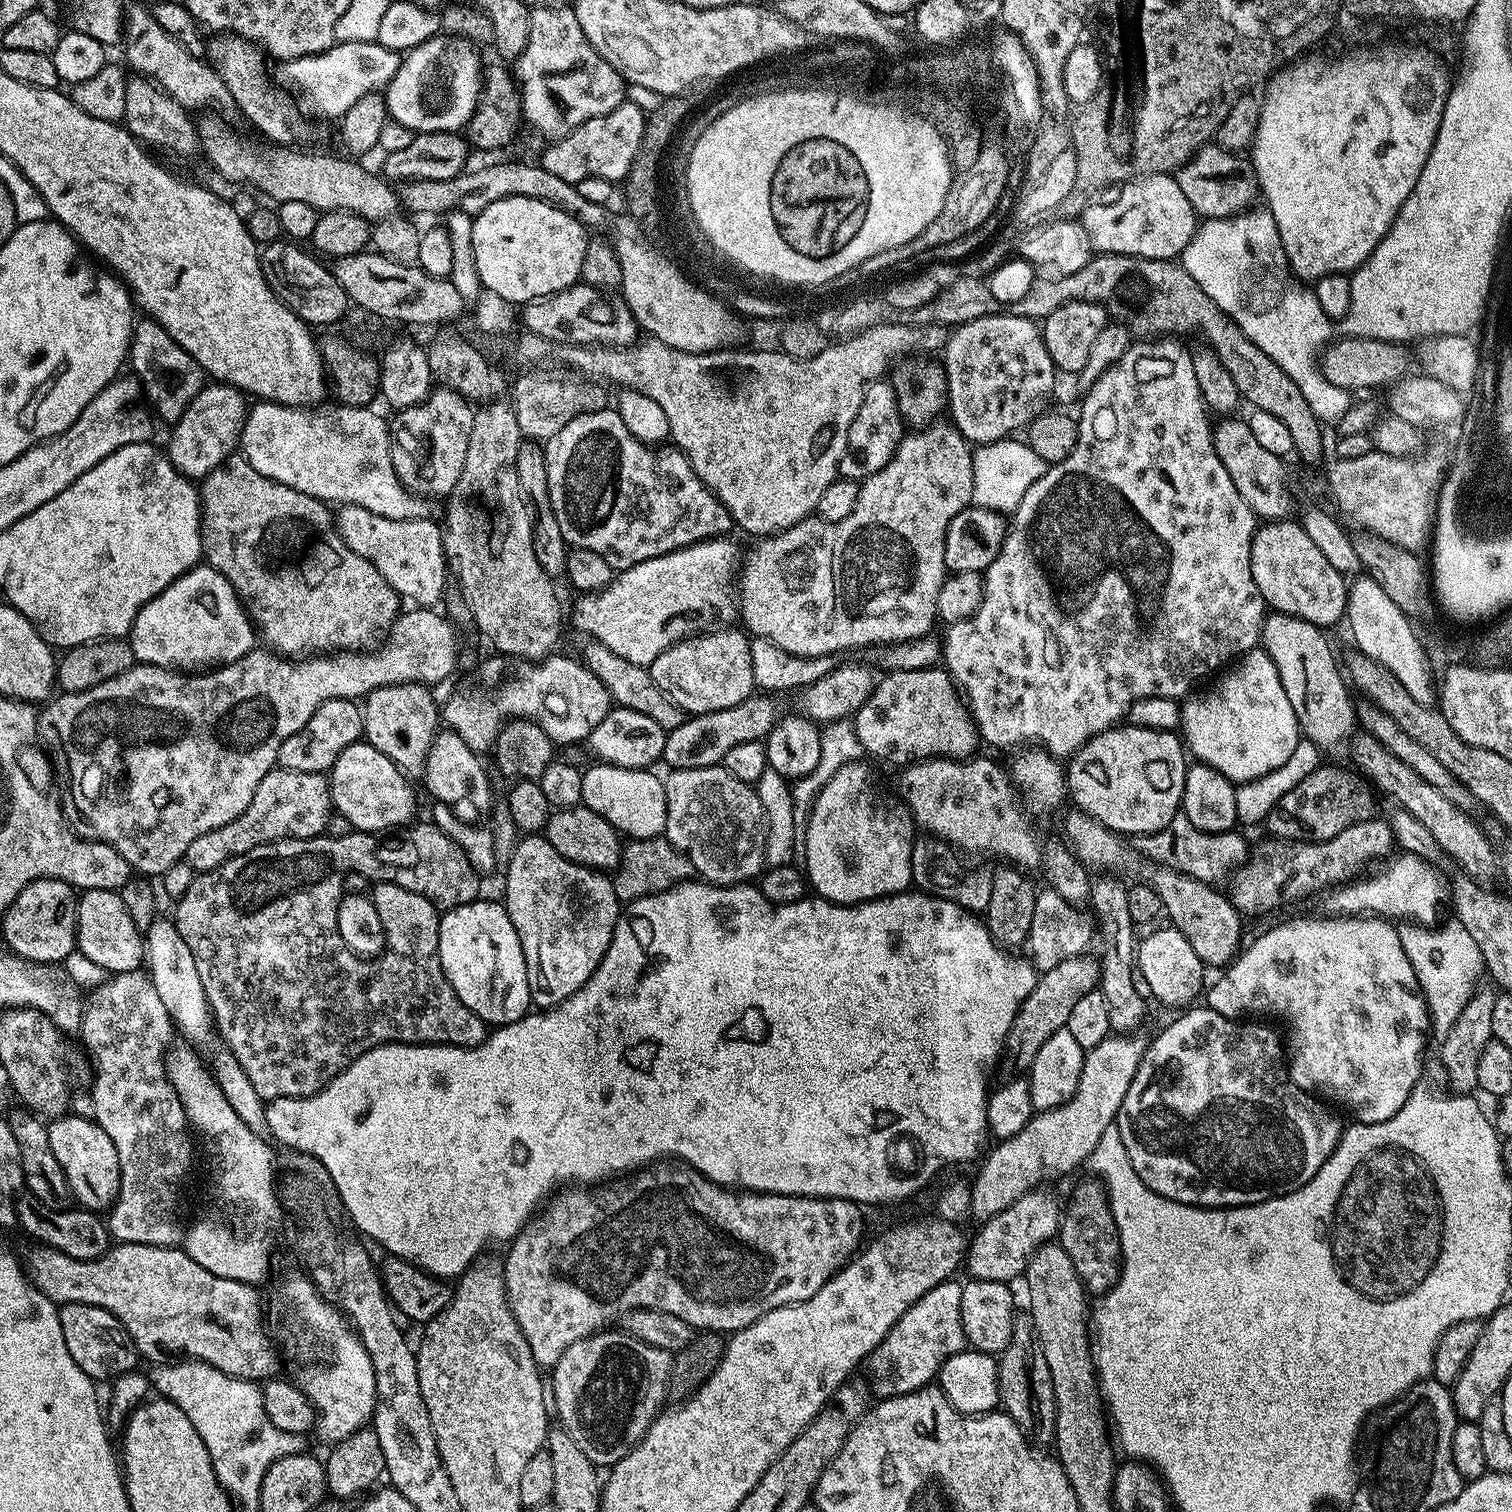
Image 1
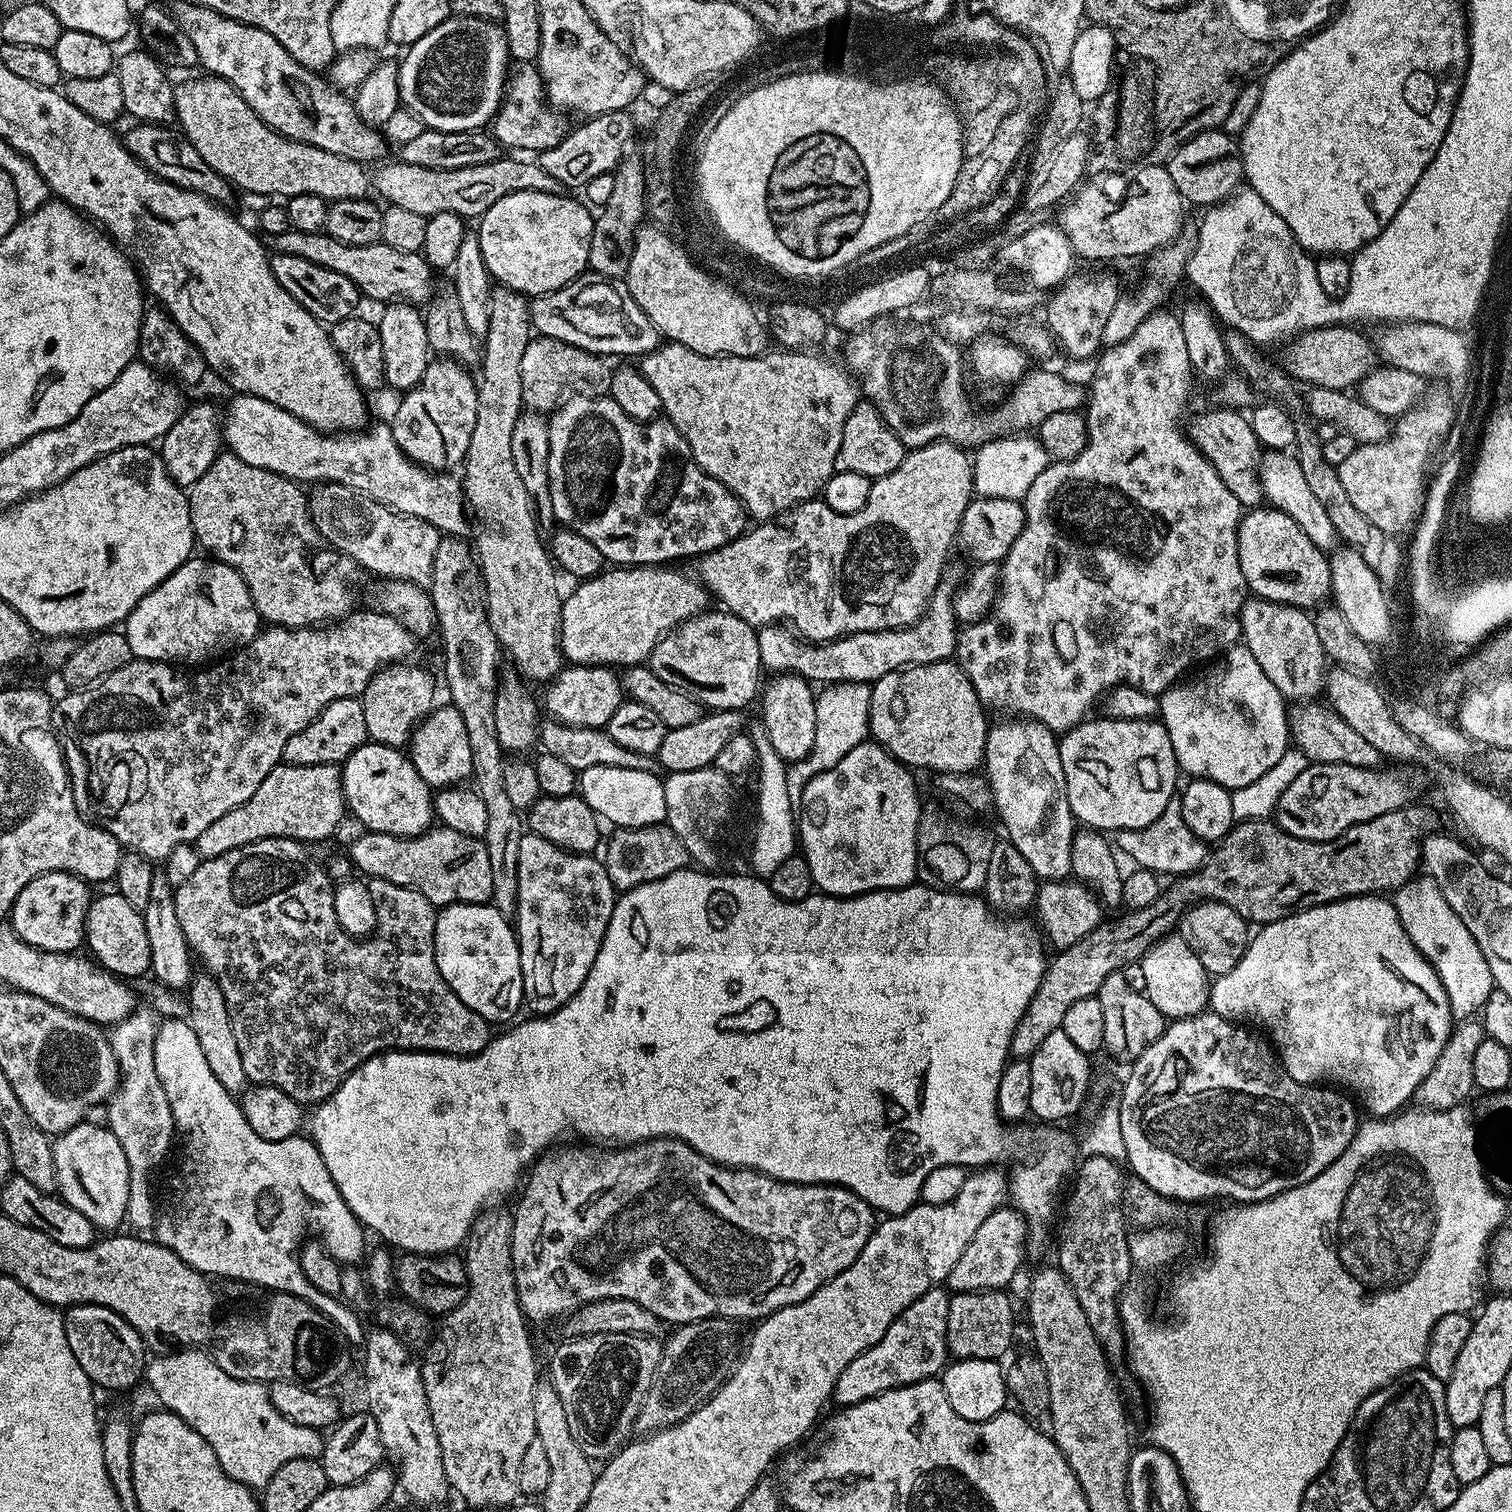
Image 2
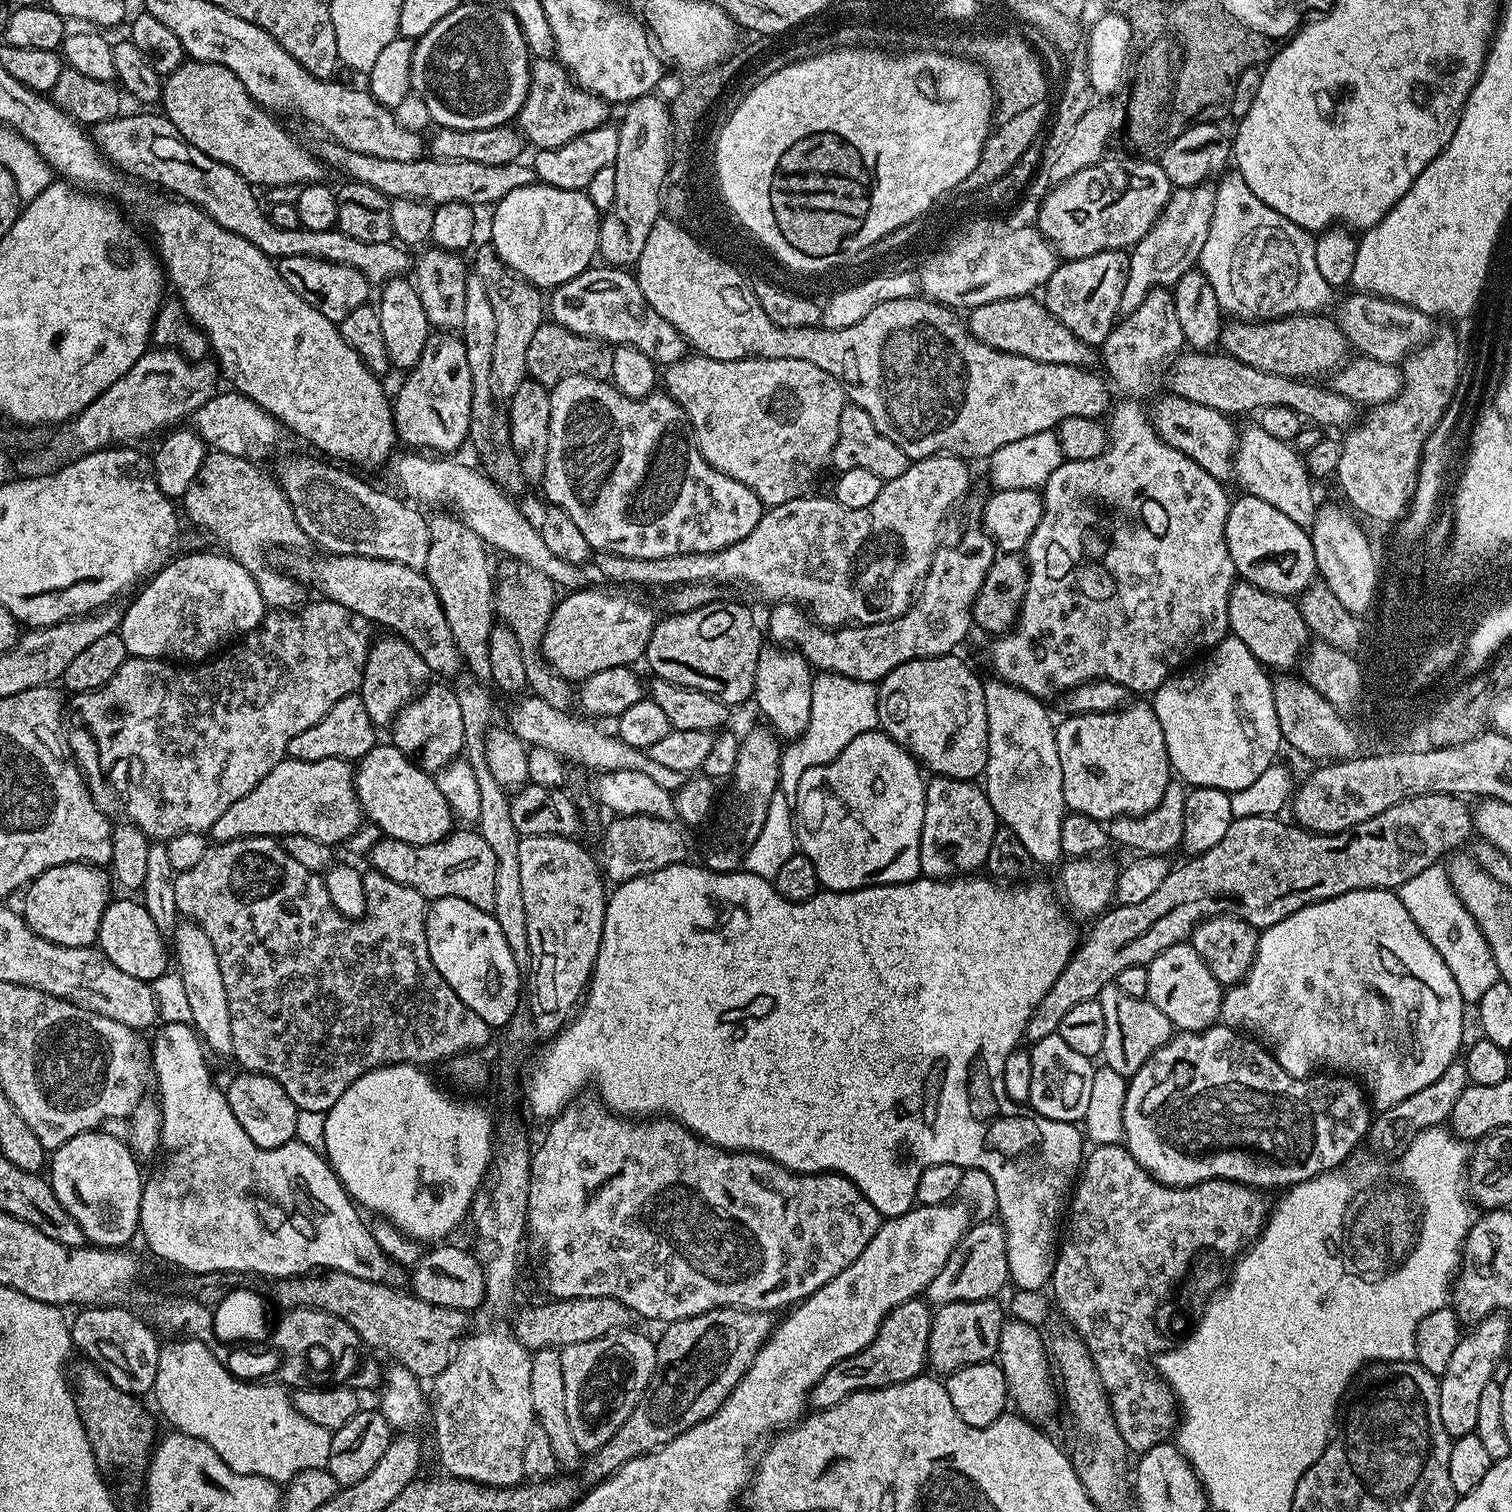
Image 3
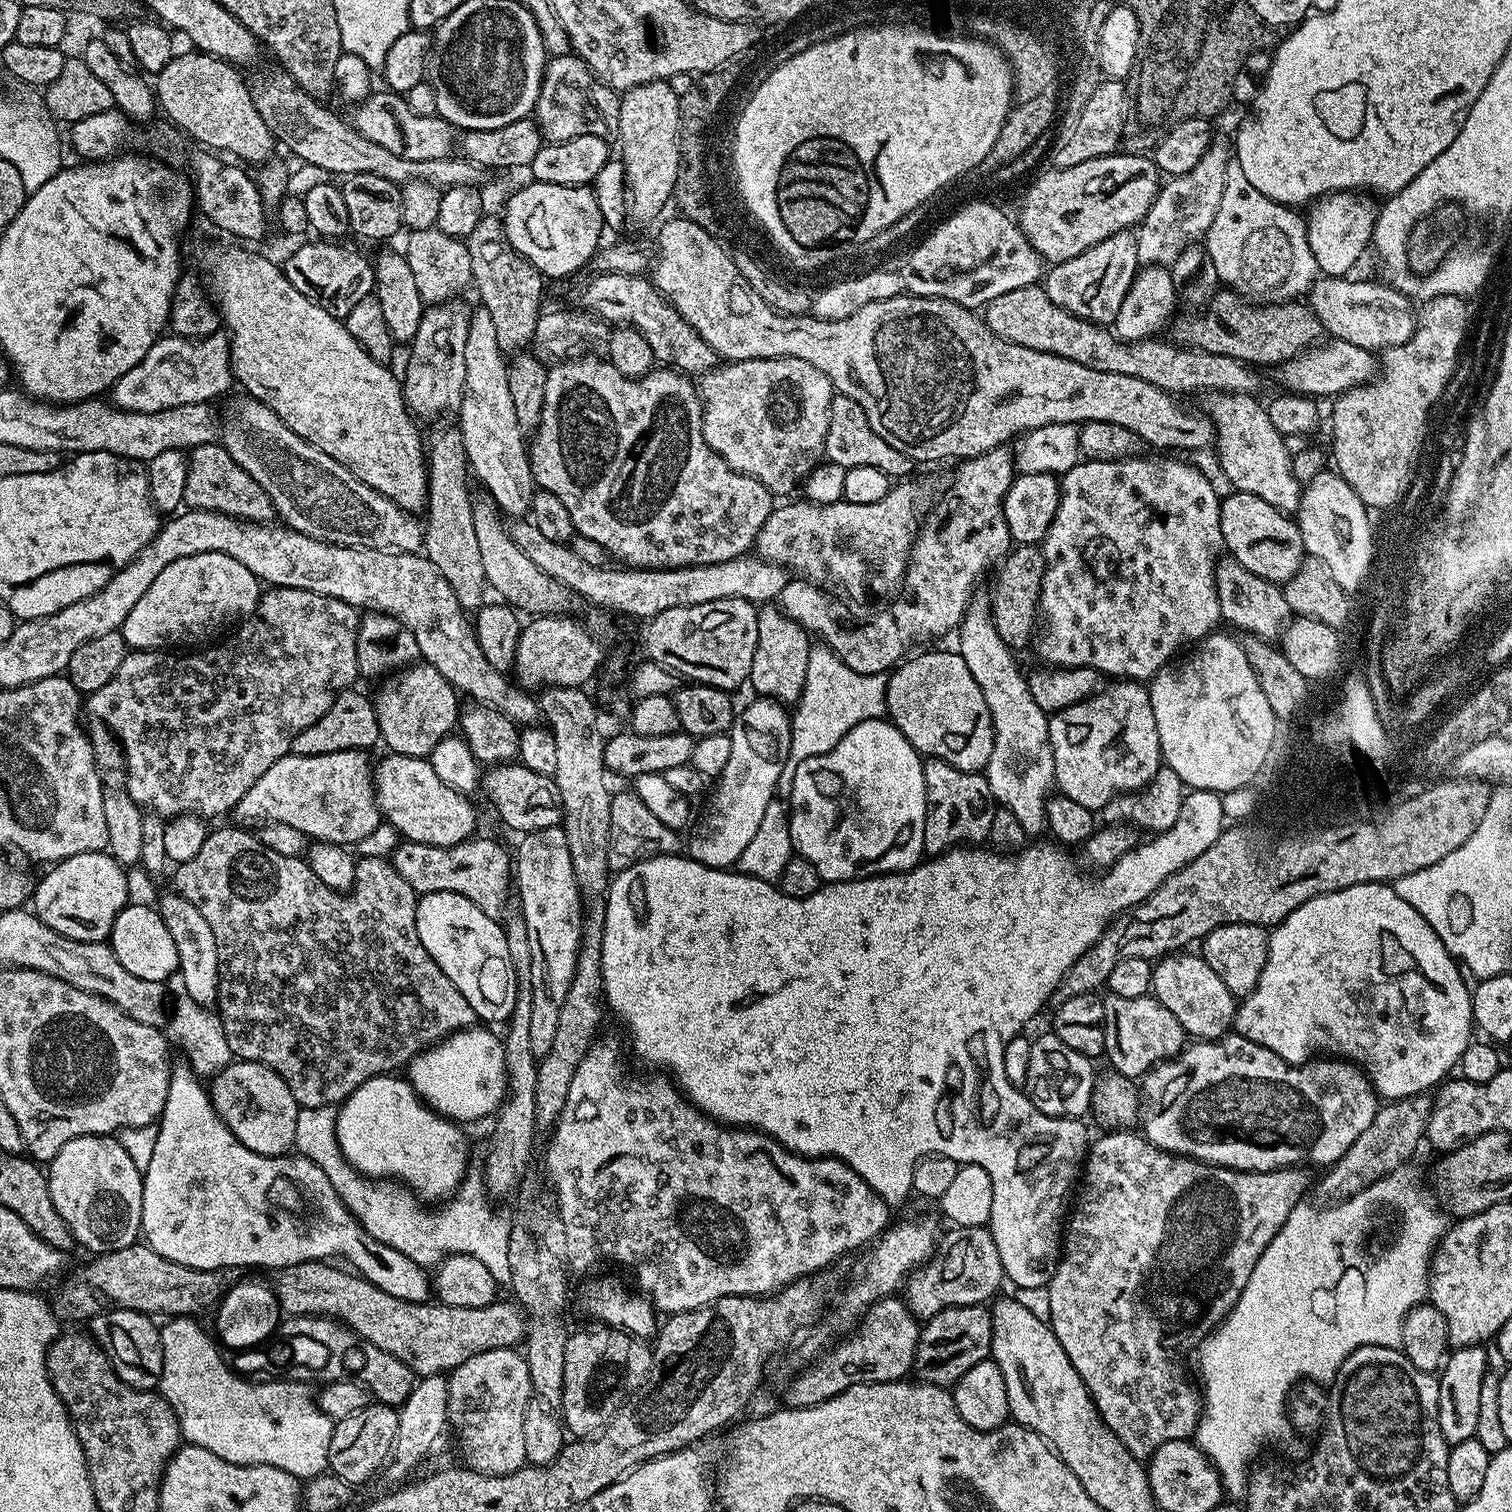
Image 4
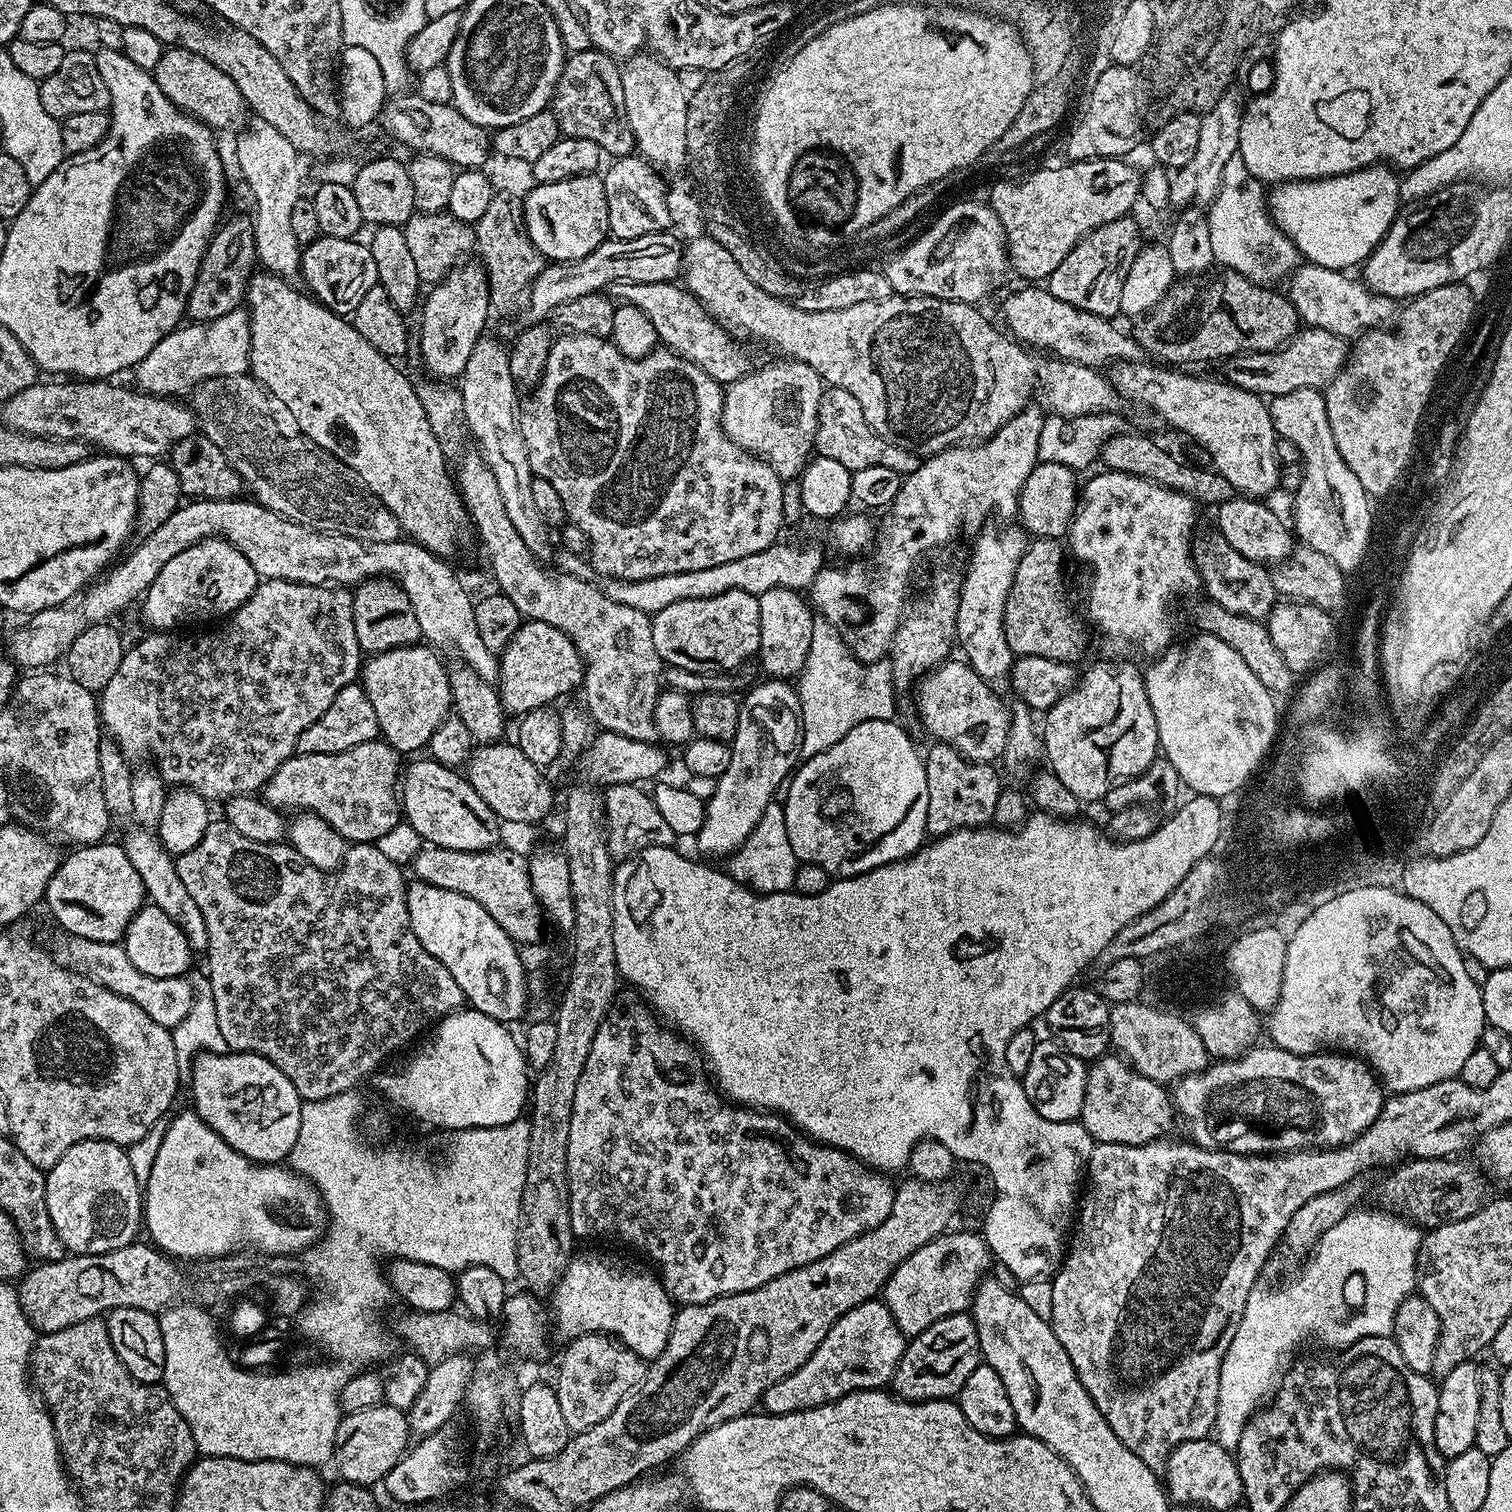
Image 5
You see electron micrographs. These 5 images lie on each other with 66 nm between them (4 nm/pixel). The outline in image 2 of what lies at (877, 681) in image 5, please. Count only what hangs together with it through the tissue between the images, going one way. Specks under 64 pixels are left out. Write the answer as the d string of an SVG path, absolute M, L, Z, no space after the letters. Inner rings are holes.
M829 684L819 689L816 697L816 729L814 730L814 746L806 758L794 760L788 764L786 787L790 794L790 802L799 805L802 790L810 778L838 766L854 746L865 743L869 739L868 718L870 716L870 698L872 689L867 684Z

